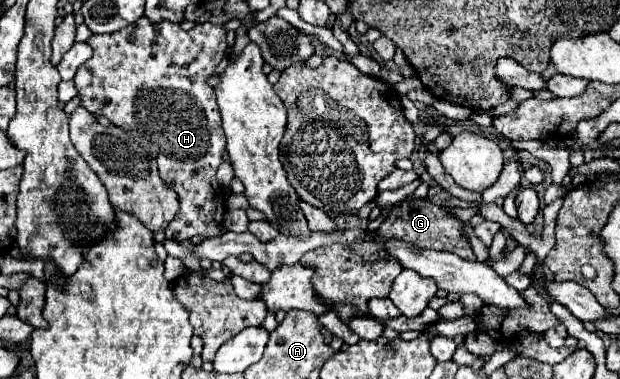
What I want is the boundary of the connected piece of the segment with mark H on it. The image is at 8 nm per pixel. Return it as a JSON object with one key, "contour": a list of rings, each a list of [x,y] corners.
{"contour":[[[140,17],[136,25],[128,25],[120,33],[92,35],[86,41],[92,47],[92,57],[76,71],[74,85],[78,89],[80,105],[94,115],[104,115],[116,127],[132,135],[148,155],[158,161],[162,181],[180,197],[180,213],[164,229],[168,239],[184,241],[192,237],[220,237],[224,229],[224,191],[216,179],[216,171],[222,163],[226,147],[224,131],[220,129],[220,111],[216,105],[216,93],[208,85],[208,77],[220,63],[226,47],[226,31],[220,25],[202,23],[190,31],[184,31],[178,23],[152,23],[148,17]]]}

